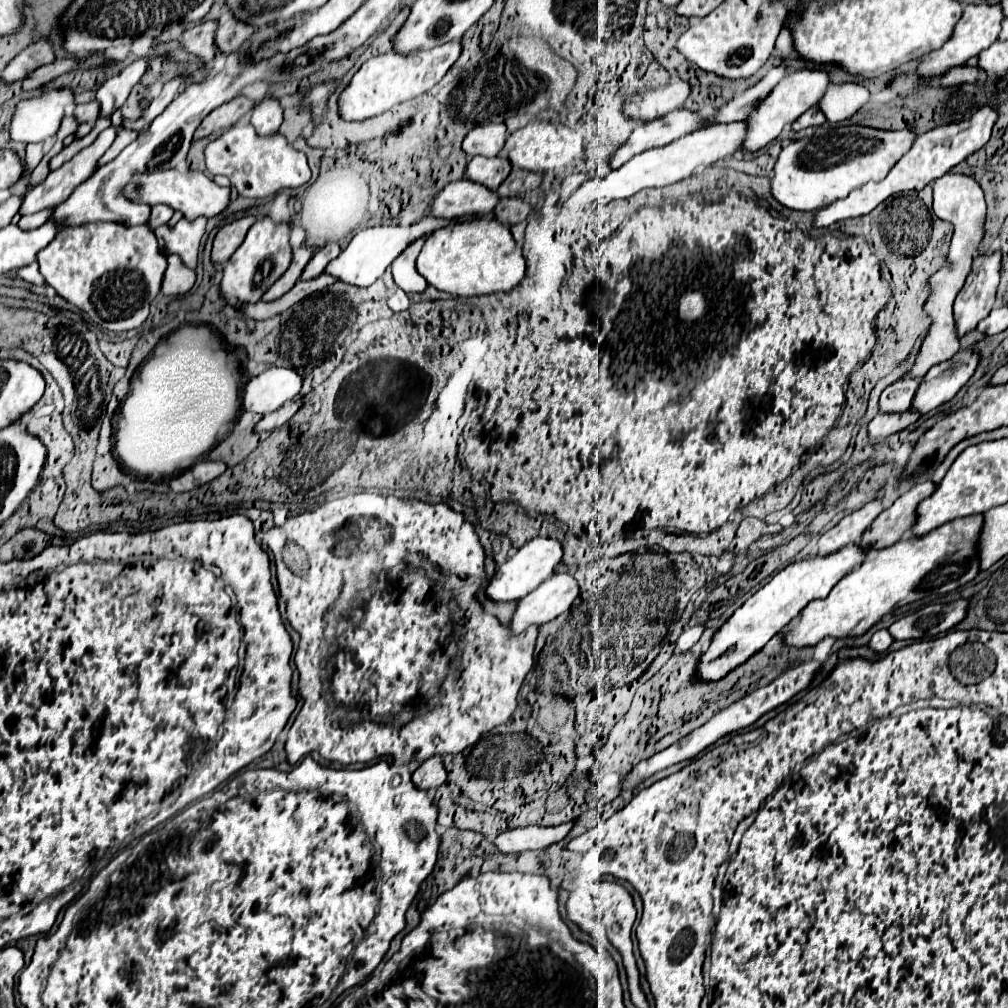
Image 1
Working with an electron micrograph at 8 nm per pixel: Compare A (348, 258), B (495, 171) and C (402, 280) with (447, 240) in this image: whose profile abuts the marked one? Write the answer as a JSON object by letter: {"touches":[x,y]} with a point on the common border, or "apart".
{"A":{"touches":[439,228]},"B":"apart","C":{"touches":[417,267]}}

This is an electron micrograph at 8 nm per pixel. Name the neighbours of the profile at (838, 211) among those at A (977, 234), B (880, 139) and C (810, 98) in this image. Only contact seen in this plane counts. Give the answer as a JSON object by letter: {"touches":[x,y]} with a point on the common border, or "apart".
{"A":{"touches":[940,176]},"B":{"touches":[870,181]},"C":"apart"}

